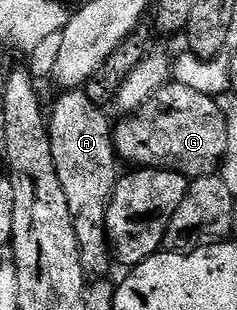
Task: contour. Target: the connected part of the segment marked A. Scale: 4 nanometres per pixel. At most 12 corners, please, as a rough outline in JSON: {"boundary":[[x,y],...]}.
{"boundary":[[71,88],[49,110],[51,151],[81,264],[107,276],[121,177],[112,119]]}

